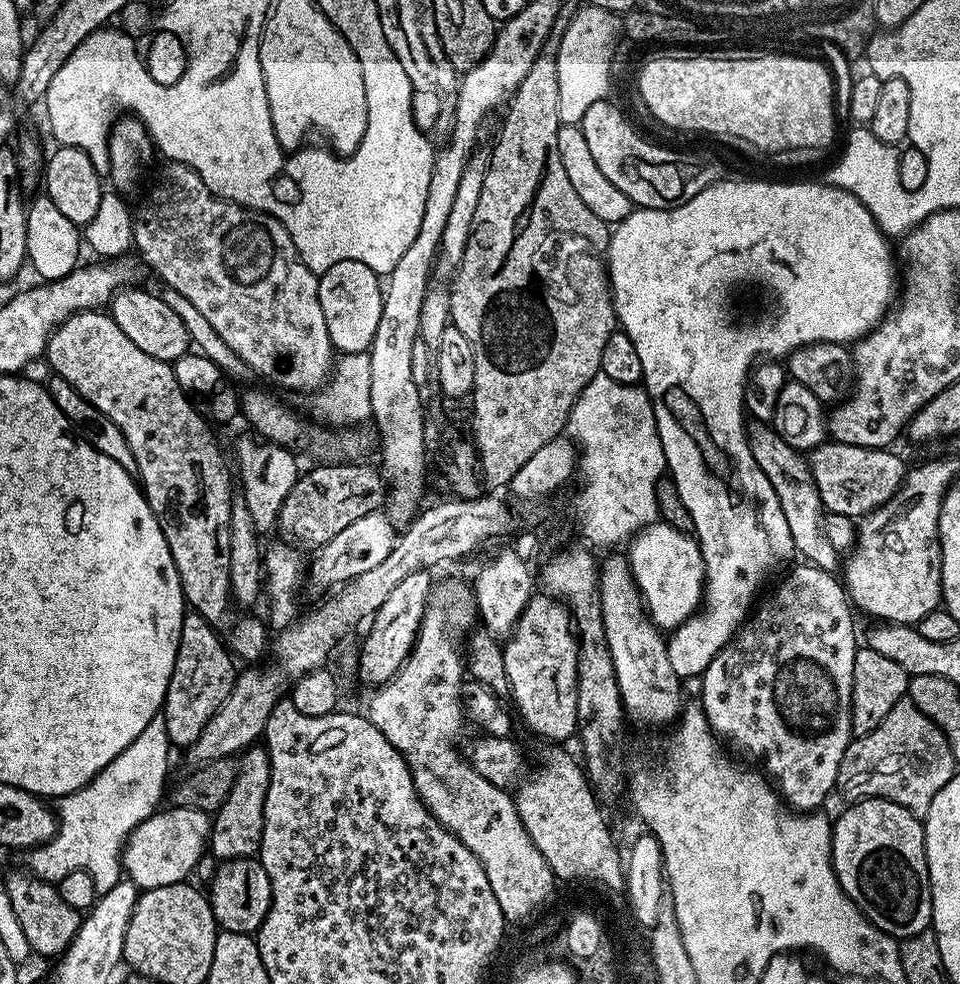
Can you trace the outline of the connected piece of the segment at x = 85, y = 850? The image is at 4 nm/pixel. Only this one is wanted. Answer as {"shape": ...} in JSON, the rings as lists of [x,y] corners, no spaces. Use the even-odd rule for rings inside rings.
{"shape":[[[162,712],[155,714],[142,733],[122,750],[122,754],[114,758],[109,766],[104,767],[86,787],[72,791],[68,795],[59,797],[54,804],[54,810],[60,819],[56,833],[45,844],[31,849],[28,853],[27,869],[42,881],[58,884],[67,874],[75,870],[90,873],[94,879],[94,888],[99,896],[112,890],[122,879],[122,851],[123,844],[129,833],[140,825],[146,818],[153,815],[159,807],[159,800],[164,790],[168,768],[170,766],[170,751],[172,745],[166,734],[165,716]]]}

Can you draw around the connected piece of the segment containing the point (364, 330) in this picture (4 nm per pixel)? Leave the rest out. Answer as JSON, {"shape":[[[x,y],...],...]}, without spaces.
{"shape":[[[334,262],[330,270],[319,273],[320,285],[318,286],[318,298],[326,318],[326,330],[332,339],[332,347],[337,353],[367,352],[372,346],[374,330],[378,330],[378,318],[382,318],[382,302],[384,290],[381,277],[366,262]]]}

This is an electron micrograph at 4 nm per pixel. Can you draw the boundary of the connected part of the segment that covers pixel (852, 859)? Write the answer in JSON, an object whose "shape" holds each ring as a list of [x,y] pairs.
{"shape":[[[858,800],[849,803],[847,807],[848,809],[840,817],[835,817],[832,825],[832,865],[834,866],[834,874],[842,886],[842,890],[860,907],[862,914],[871,924],[878,926],[878,930],[882,930],[887,936],[893,937],[897,941],[903,942],[914,934],[929,931],[932,923],[933,898],[930,878],[928,877],[926,846],[924,845],[924,826],[921,817],[915,816],[913,812],[906,810],[902,806],[898,806],[898,802],[890,802],[889,800]]]}

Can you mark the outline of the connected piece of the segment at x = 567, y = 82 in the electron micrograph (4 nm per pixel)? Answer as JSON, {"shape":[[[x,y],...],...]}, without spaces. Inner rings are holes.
{"shape":[[[591,6],[577,7],[556,55],[561,125],[579,125],[586,110],[609,95],[608,75],[612,72],[612,55],[616,52],[616,39],[621,39],[621,36],[621,21],[613,13]]]}

